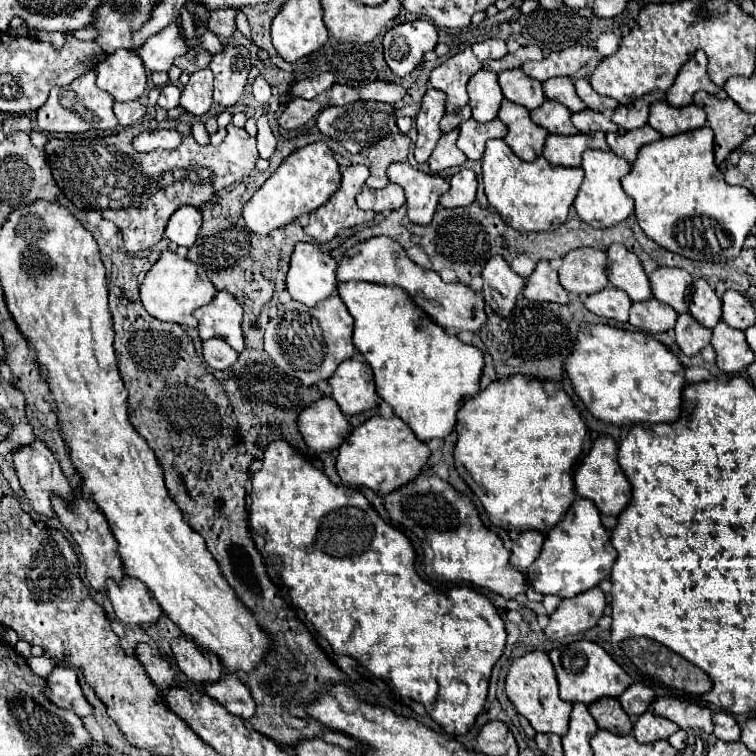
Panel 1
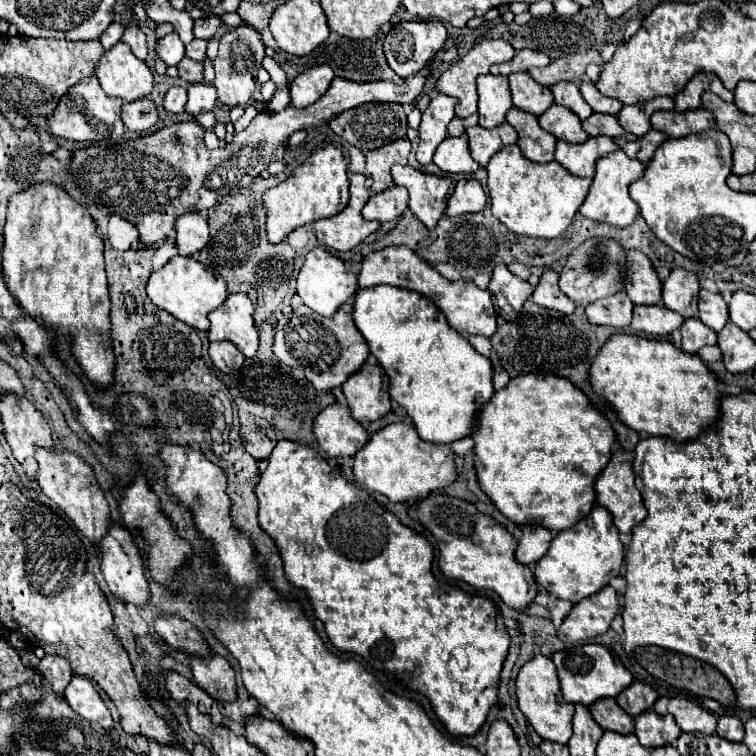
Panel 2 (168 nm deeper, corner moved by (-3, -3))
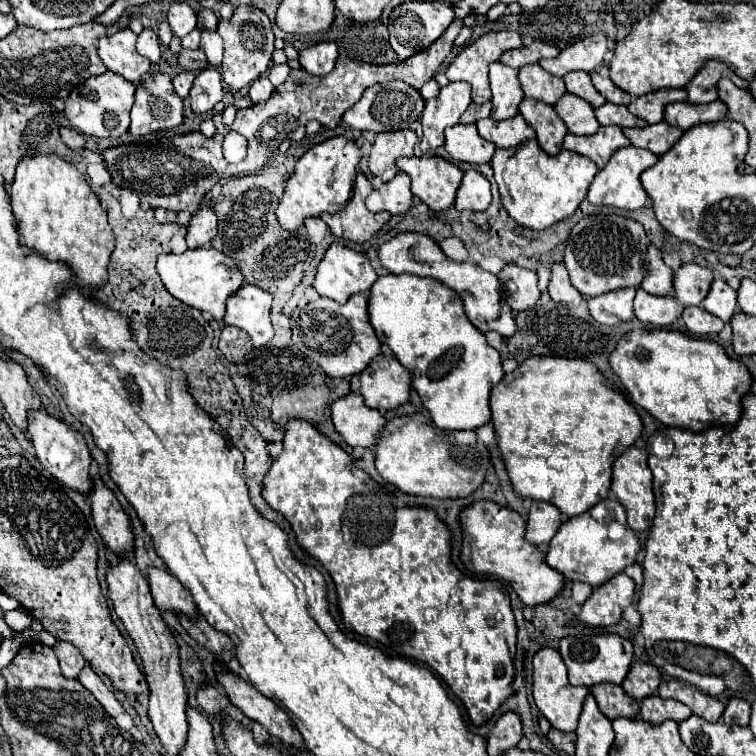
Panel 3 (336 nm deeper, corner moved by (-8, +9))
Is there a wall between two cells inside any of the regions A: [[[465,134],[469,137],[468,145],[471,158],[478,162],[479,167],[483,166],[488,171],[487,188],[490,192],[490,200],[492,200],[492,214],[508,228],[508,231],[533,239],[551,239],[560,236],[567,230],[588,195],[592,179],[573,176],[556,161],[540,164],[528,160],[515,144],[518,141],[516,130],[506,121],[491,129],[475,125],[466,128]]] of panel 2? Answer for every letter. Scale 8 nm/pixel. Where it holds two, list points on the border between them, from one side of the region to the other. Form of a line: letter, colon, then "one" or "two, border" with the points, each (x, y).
A: two, border (514, 144), (510, 143), (496, 151), (489, 158), (485, 167)

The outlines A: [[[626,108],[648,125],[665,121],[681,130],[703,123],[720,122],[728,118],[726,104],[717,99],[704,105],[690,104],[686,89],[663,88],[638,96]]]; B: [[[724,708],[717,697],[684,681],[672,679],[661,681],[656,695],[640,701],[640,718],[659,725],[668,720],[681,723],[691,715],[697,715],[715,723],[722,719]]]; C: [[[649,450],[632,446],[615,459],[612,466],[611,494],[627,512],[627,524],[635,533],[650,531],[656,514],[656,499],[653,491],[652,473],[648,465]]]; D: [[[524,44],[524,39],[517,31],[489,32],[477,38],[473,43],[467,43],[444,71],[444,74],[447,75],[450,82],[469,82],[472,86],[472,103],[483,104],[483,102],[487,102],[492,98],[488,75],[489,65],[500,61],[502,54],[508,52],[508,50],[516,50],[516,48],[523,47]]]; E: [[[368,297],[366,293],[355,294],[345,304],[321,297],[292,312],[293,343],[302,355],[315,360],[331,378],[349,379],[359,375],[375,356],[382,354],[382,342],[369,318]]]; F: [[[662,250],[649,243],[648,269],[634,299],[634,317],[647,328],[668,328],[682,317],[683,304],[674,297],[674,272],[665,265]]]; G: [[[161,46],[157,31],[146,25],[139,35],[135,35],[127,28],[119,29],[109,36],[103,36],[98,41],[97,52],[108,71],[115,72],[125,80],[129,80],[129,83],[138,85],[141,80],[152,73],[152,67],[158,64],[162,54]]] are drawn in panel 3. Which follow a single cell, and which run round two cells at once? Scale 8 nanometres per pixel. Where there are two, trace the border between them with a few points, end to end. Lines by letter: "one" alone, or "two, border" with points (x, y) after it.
A: two, border (687, 101), (672, 101), (664, 109), (664, 120)
B: two, border (656, 694), (663, 698), (680, 701), (692, 714)
C: one
D: one
E: one
F: two, border (639, 287), (654, 295), (672, 294)
G: two, border (138, 35), (135, 48), (153, 65)

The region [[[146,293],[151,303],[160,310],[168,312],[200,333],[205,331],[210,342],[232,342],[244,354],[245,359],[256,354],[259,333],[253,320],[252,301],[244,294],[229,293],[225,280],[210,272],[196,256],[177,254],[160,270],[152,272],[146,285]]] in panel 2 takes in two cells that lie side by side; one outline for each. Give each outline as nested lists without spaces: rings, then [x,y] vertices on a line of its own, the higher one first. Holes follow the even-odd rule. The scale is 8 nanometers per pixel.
[[[180,254],[171,258],[160,270],[152,272],[146,285],[146,293],[157,308],[200,333],[207,332],[210,326],[208,315],[223,304],[229,295],[227,284],[222,277],[210,272],[196,256],[187,257]]]
[[[229,293],[223,304],[208,315],[207,338],[210,342],[232,342],[245,359],[254,357],[259,348],[259,333],[253,320],[252,301],[241,293]]]

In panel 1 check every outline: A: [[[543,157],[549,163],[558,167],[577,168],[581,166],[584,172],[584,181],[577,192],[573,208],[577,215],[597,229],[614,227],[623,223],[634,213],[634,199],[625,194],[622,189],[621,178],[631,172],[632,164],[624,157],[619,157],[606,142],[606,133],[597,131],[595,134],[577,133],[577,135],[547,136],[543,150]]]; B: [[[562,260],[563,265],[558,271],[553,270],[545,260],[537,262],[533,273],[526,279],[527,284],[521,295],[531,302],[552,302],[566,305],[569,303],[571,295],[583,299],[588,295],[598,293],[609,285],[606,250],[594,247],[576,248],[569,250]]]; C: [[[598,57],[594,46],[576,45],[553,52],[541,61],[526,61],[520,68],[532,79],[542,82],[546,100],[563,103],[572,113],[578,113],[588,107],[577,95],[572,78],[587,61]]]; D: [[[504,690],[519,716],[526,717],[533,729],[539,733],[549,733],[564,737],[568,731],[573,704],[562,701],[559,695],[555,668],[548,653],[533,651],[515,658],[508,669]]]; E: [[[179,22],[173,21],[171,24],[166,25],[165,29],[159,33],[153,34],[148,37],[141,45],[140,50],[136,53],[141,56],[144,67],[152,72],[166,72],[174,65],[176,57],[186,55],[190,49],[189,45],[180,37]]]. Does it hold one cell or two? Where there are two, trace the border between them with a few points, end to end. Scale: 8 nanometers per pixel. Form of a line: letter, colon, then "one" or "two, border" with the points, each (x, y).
A: two, border (609, 150), (589, 148), (581, 156), (581, 165)
B: two, border (558, 271), (557, 275), (560, 285), (570, 295)
C: two, border (571, 78), (560, 75), (547, 78), (542, 82)
D: one
E: one

